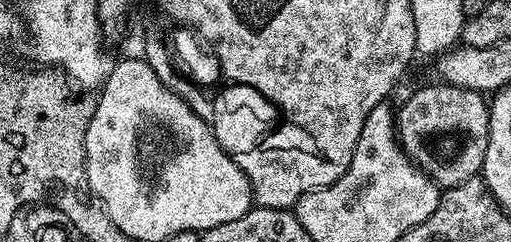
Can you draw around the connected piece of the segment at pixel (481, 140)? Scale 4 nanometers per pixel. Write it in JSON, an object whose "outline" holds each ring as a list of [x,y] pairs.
{"outline":[[[434,84],[435,86],[423,86],[416,94],[411,94],[403,102],[403,107],[398,107],[397,117],[395,120],[395,128],[397,131],[397,137],[399,139],[399,145],[403,147],[403,151],[406,152],[408,158],[440,188],[450,188],[461,184],[465,180],[476,177],[483,169],[483,161],[485,160],[485,152],[487,151],[487,141],[489,140],[489,120],[491,119],[491,112],[489,109],[489,102],[486,97],[480,91],[466,90],[463,86],[449,86],[446,84]]]}

